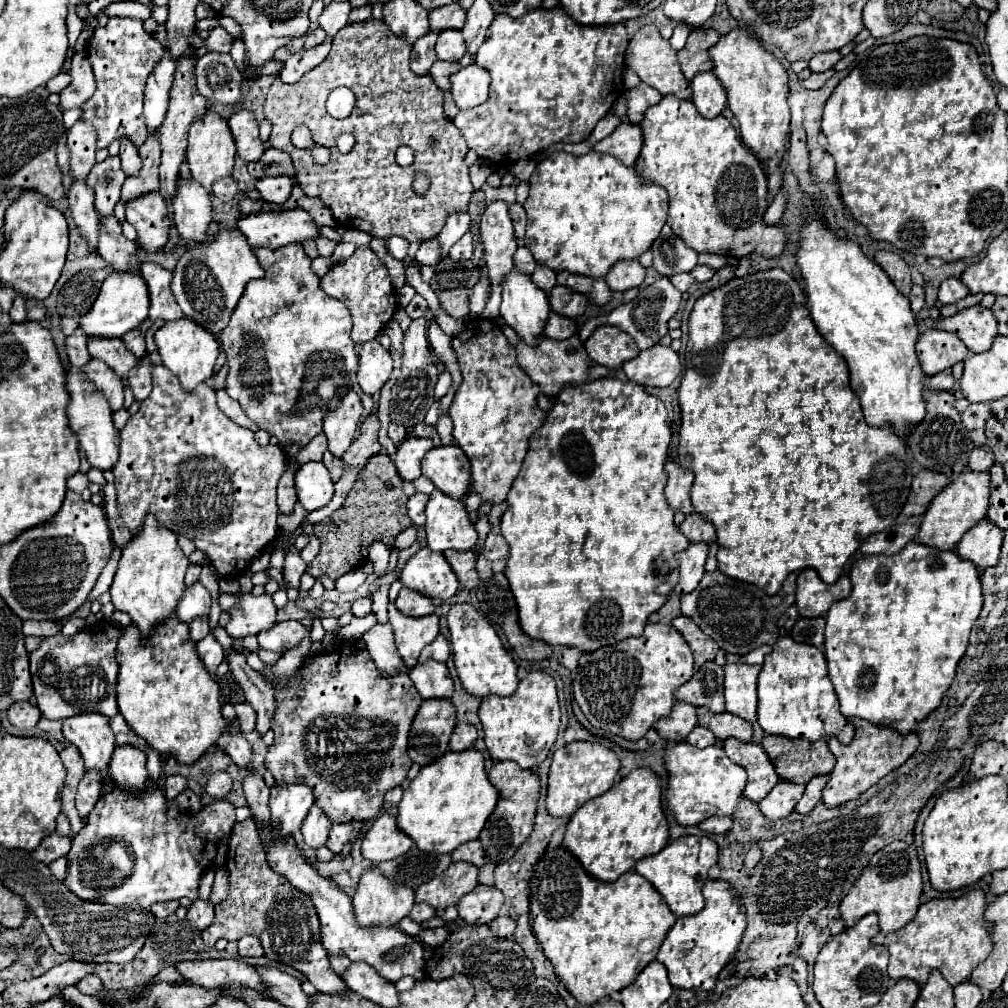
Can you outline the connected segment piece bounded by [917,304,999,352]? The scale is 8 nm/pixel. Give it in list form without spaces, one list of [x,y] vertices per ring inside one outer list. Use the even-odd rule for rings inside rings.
[[[971,306],[951,318],[934,321],[931,318],[917,320],[919,332],[927,329],[949,330],[957,334],[965,346],[973,352],[987,352],[997,338],[997,320],[991,310],[983,306]]]

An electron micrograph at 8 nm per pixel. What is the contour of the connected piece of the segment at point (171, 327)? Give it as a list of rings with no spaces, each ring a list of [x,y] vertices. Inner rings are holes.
[[[189,318],[165,322],[155,334],[155,344],[159,348],[163,366],[169,368],[179,378],[179,382],[185,390],[193,390],[197,384],[205,382],[209,376],[213,376],[213,366],[219,356],[219,342],[213,334],[209,334],[197,322],[191,322]]]

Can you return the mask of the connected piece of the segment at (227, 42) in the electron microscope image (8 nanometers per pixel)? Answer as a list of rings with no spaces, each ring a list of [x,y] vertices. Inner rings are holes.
[[[217,26],[217,28],[213,28],[211,30],[211,34],[209,34],[209,38],[203,42],[203,40],[197,40],[197,44],[195,44],[195,48],[199,50],[199,52],[229,52],[231,50],[231,44],[233,44],[233,36],[231,34],[227,34],[221,26]]]

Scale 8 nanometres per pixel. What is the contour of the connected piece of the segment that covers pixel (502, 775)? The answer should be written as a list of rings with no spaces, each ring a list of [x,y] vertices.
[[[495,762],[489,772],[489,782],[497,788],[499,802],[491,812],[491,818],[487,818],[479,840],[483,844],[487,860],[497,866],[511,860],[533,830],[533,818],[539,800],[539,776],[533,770],[519,770],[515,762]]]

